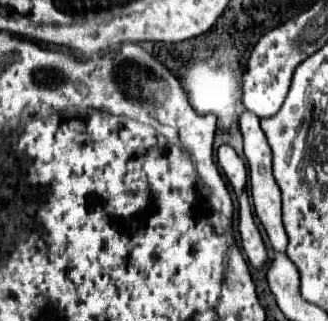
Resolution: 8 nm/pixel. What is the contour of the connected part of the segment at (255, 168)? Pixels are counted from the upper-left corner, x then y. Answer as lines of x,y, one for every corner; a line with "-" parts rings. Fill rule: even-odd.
245,111
241,115
241,133
243,133
243,141
245,141
245,157
249,161
249,177
251,177
251,197
253,197
253,207
255,207
255,215
259,217
261,225
267,231
267,237
273,245
275,251
285,253
287,249
287,233
283,229
283,221
281,221
281,191
275,183
275,177
271,173
271,149
269,143
265,141
265,133
259,127
259,117

